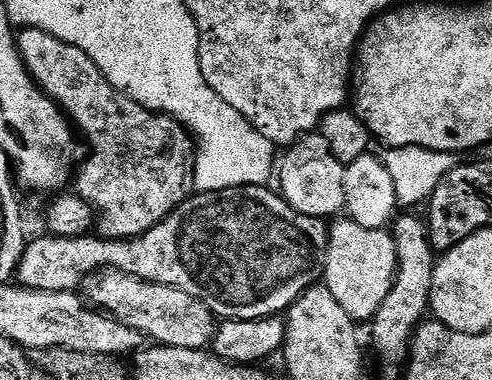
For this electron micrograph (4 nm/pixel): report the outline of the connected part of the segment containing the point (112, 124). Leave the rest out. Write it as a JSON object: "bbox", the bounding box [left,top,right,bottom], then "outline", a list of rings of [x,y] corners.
{"bbox":[16,28,197,238],"outline":[[[24,28],[19,31],[16,46],[22,60],[32,74],[32,79],[60,105],[61,110],[74,123],[75,129],[92,145],[92,158],[85,157],[74,178],[75,193],[86,200],[96,211],[98,234],[101,238],[137,238],[157,226],[170,216],[196,190],[197,143],[178,119],[154,110],[146,109],[128,94],[124,94],[90,60],[82,48],[50,36],[38,28]]]}

